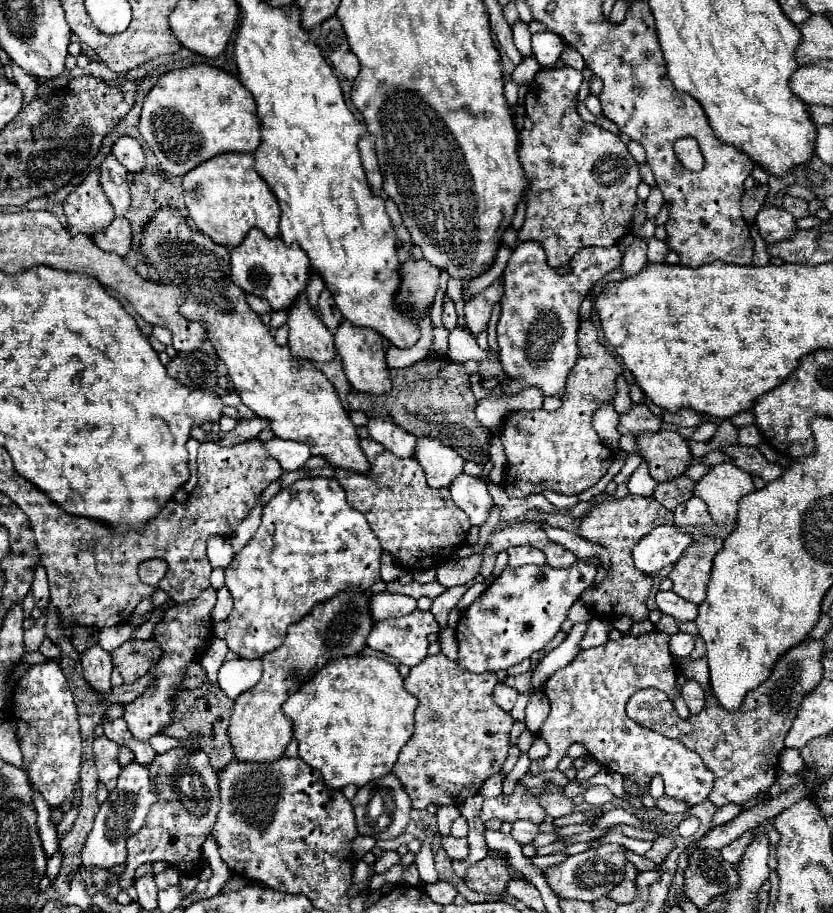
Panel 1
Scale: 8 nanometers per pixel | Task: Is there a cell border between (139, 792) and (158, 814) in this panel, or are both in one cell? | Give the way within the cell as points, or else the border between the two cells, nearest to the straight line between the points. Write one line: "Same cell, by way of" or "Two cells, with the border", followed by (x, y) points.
Two cells, with the border (127, 859), (127, 839), (131, 835), (135, 835), (145, 824), (145, 819), (151, 805), (156, 803), (158, 799), (158, 794), (153, 791), (152, 767)

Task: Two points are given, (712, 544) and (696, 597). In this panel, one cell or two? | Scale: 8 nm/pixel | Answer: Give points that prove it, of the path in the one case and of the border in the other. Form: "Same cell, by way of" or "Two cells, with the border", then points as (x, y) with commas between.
Same cell, by way of (701, 563), (695, 575)

